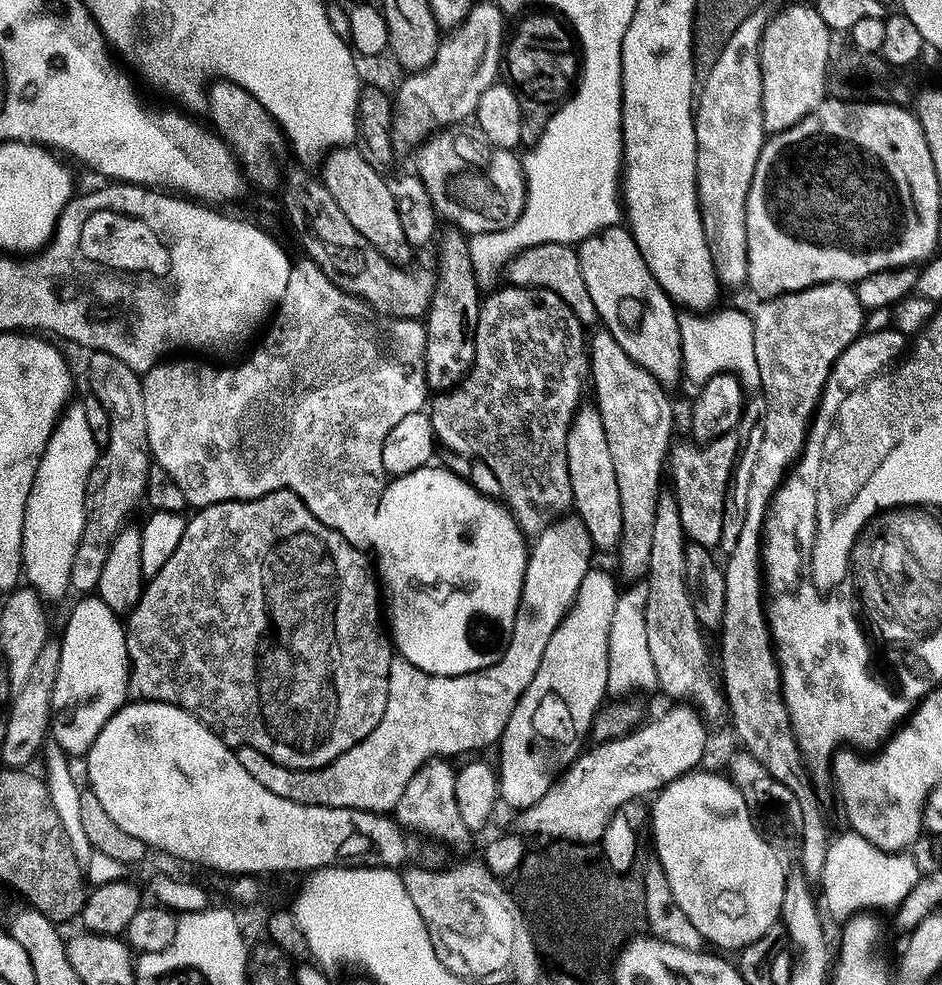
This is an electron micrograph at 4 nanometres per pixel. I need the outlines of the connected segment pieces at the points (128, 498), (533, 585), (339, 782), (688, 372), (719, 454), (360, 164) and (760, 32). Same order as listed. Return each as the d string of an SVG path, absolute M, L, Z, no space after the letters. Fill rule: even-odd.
M92 352L88 360L88 389L87 391L98 402L102 402L102 407L106 409L106 414L110 417L110 438L108 443L103 445L102 451L96 457L96 464L92 467L92 472L88 476L88 490L84 498L84 532L80 535L80 541L76 544L74 562L70 566L70 578L68 583L71 591L76 594L95 593L98 586L98 578L102 578L102 566L106 566L106 554L108 545L113 539L114 532L108 529L108 524L120 524L128 516L128 508L132 508L144 494L146 478L150 467L150 437L146 434L146 410L142 406L142 386L141 377L126 362L118 362L114 354L105 352Z
M568 514L554 521L548 529L535 537L536 545L531 545L527 553L528 565L524 571L526 590L519 593L520 609L514 612L519 624L528 624L528 632L540 640L540 644L532 644L528 648L528 664L536 660L536 656L544 657L546 646L554 634L554 630L564 620L572 601L578 594L578 586L586 571L584 565L584 547L588 548L590 541L585 532L583 522L575 515Z
M504 654L492 667L479 672L468 672L464 676L430 676L422 669L415 668L408 660L393 658L388 675L388 705L382 722L378 722L376 729L366 739L343 752L338 758L334 758L334 762L310 770L284 768L257 748L251 748L245 743L241 743L240 748L235 749L235 754L238 762L246 766L247 772L261 786L266 786L270 794L278 794L278 798L290 798L299 804L317 804L327 808L357 808L367 812L388 814L395 809L404 787L424 761L437 754L450 758L455 751L468 752L471 748L484 748L487 744L497 743L497 733L495 736L491 732L494 722L492 699L503 689L504 668L511 664L511 655Z
M732 308L725 320L707 320L708 318L704 314L684 314L679 317L683 375L687 379L689 376L696 386L701 386L715 375L732 373L739 377L745 389L759 389L760 375L758 374L758 358L754 358L752 316Z
M735 431L722 434L701 446L673 443L670 448L670 468L672 464L672 488L677 500L680 522L684 527L685 537L693 544L712 550L720 544L724 509L733 483L732 463L742 447L742 440ZM715 546L715 547L714 547Z
M354 146L333 149L325 155L324 159L326 160L322 168L322 174L320 174L320 180L324 183L330 194L334 196L334 200L336 200L345 216L348 217L348 221L352 223L352 226L389 261L401 266L408 263L406 261L411 258L414 250L404 236L404 230L400 222L400 216L398 216L395 200L391 194L390 185L387 179L384 180L381 177L383 175L379 172L379 169L370 166L362 158L359 149Z
M757 10L730 34L730 40L725 49L719 54L712 69L699 85L698 99L694 104L694 119L696 121L696 197L700 203L700 217L704 223L704 233L708 239L708 244L712 248L712 261L716 263L716 274L720 278L721 285L728 284L743 285L748 279L748 247L746 246L746 198L750 194L750 182L754 178L754 166L758 166L758 156L766 139L766 129L764 127L764 103L762 102L762 74L760 73L760 43L764 37L764 30L768 27L770 16L764 10Z

